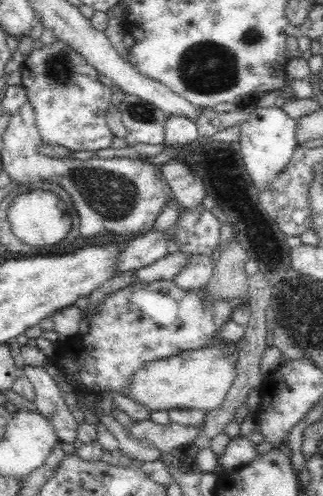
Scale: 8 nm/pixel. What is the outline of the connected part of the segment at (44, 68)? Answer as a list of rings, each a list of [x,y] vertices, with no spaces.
[[[58,37],[40,48],[31,45],[19,72],[44,144],[64,146],[72,152],[110,146],[114,136],[106,123],[106,112],[112,101],[112,86],[102,84],[98,69],[78,49]]]

